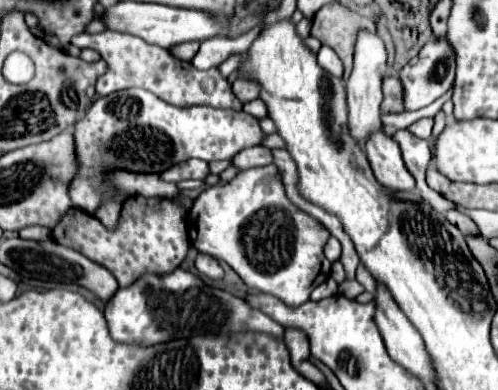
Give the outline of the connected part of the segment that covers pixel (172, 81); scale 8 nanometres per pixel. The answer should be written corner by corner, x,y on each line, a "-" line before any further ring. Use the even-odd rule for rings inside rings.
107,29
103,33
95,33
95,35
91,35
91,33
75,35
75,39
71,39
71,43
77,47
91,47
91,49
99,51
99,55
107,61
109,69
103,77
97,79
97,87
95,87
99,97
129,89
129,87
141,87
141,89
155,93
159,99
163,99
175,107
209,105
209,107
217,107
217,109
235,109
235,111
243,109
243,105
235,99
227,79
221,77
219,69
199,71
199,69
191,67
189,61
181,61
175,55
171,55
171,51
157,47
157,45
149,45
141,37
-
207,80
215,83
211,91
207,91

